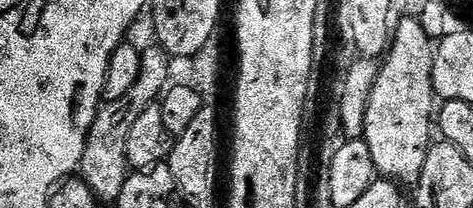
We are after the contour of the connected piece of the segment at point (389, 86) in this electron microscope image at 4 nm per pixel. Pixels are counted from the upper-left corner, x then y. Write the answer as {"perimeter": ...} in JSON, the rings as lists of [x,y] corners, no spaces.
{"perimeter":[[[419,17],[404,18],[397,26],[395,23],[390,45],[376,71],[362,137],[370,148],[370,156],[374,156],[377,175],[397,184],[416,183],[428,155],[428,137],[434,134],[432,65],[435,59],[434,40],[422,28]]]}

